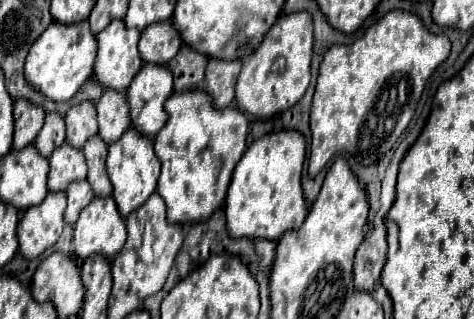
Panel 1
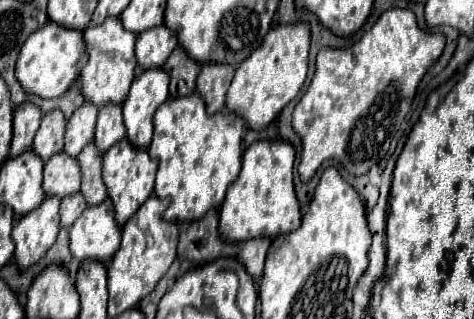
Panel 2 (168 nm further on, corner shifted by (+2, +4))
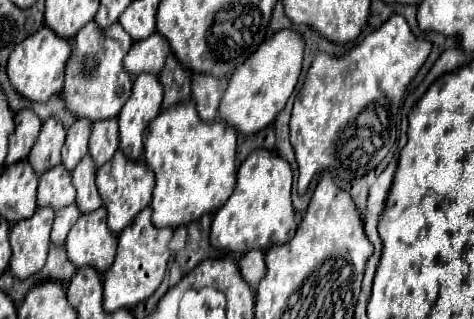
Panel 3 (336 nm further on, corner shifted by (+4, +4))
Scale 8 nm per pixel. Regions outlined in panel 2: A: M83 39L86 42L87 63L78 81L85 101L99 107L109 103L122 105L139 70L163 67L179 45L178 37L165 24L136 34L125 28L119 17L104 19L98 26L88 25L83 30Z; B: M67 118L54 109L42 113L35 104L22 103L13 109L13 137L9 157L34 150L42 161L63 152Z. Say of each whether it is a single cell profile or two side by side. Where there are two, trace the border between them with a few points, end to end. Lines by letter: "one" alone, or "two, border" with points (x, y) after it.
A: two, border (137, 34), (134, 43), (134, 57), (138, 70)
B: two, border (43, 113), (39, 128), (34, 134), (31, 148)

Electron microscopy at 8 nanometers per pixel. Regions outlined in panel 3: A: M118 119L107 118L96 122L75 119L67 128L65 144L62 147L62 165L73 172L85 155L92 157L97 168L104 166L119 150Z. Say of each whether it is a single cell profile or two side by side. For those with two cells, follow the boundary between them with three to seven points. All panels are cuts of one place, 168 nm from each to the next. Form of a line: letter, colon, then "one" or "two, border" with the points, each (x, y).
A: two, border (93, 123), (88, 139), (89, 154)

